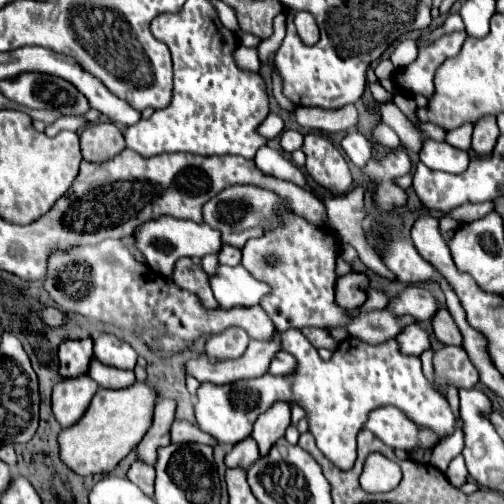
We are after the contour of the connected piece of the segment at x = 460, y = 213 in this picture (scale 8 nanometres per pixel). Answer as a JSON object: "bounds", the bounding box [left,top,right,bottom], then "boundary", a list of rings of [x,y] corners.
{"bounds":[448,202,494,222],"boundary":[[[484,202],[484,204],[462,204],[454,210],[448,212],[450,218],[454,220],[462,220],[462,222],[472,222],[472,220],[480,220],[484,218],[486,214],[490,214],[494,210],[494,204],[492,202]]]}

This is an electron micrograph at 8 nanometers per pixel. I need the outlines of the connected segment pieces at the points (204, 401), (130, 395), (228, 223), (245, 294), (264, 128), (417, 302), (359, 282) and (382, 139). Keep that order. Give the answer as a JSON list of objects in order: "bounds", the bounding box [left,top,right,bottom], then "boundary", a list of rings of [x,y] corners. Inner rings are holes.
[{"bounds":[196,330,454,470],"boundary":[[[286,330],[280,334],[282,350],[292,350],[292,356],[296,356],[296,372],[292,376],[272,376],[264,374],[260,378],[250,378],[250,380],[238,380],[234,384],[226,386],[214,386],[214,384],[202,384],[198,388],[198,400],[196,400],[196,420],[198,426],[206,432],[212,434],[220,444],[230,444],[234,446],[238,440],[248,438],[252,432],[252,424],[256,418],[266,412],[274,402],[286,402],[286,404],[298,404],[304,408],[308,416],[308,426],[310,434],[316,438],[318,448],[324,452],[324,456],[334,462],[340,470],[350,470],[356,460],[356,436],[364,428],[368,414],[380,406],[396,406],[410,420],[414,420],[420,426],[432,428],[440,440],[448,438],[454,432],[454,414],[446,402],[446,398],[436,392],[426,376],[422,374],[422,364],[420,358],[412,358],[400,352],[400,344],[396,340],[386,340],[384,344],[364,344],[364,340],[356,338],[346,338],[334,356],[330,360],[322,360],[316,352],[316,348],[302,336],[300,330]]]},{"bounds":[60,382,156,476],"boundary":[[[136,382],[134,386],[118,392],[100,388],[96,392],[96,398],[88,406],[88,412],[72,428],[64,428],[60,432],[60,460],[64,460],[64,464],[80,476],[108,474],[124,456],[128,456],[128,452],[142,440],[142,436],[150,428],[154,402],[156,392],[148,384]]]},{"bounds":[204,184,292,248],"boundary":[[[234,184],[228,186],[224,192],[220,192],[218,196],[214,196],[212,200],[208,200],[208,204],[204,204],[204,222],[222,232],[224,244],[242,248],[250,238],[262,236],[264,232],[276,228],[284,212],[292,212],[292,208],[286,200],[280,200],[276,192],[256,188],[252,184]]]},{"bounds":[210,266,272,308],"boundary":[[[220,266],[218,274],[210,278],[212,292],[222,308],[248,308],[258,306],[272,288],[256,280],[242,266]]]},{"bounds":[258,114,284,138],"boundary":[[[268,114],[266,116],[266,120],[260,124],[260,128],[258,128],[258,132],[260,132],[260,136],[264,136],[264,138],[274,138],[274,136],[278,136],[280,132],[282,132],[282,128],[284,128],[284,122],[282,122],[282,118],[278,116],[278,114]]]},{"bounds":[388,286,440,320],"boundary":[[[408,286],[396,300],[392,300],[388,304],[388,310],[396,316],[404,316],[410,314],[416,320],[432,320],[432,316],[438,312],[440,304],[438,300],[432,296],[432,292],[428,292],[426,288],[420,286]]]},{"bounds":[336,272,368,310],"boundary":[[[350,272],[336,282],[336,304],[344,310],[354,310],[366,300],[368,278],[358,272]]]},{"bounds":[374,124,402,150],"boundary":[[[378,124],[378,126],[374,128],[374,142],[382,144],[382,146],[388,146],[388,148],[394,148],[394,150],[402,146],[400,138],[396,136],[396,132],[390,130],[390,128],[384,126],[384,124]]]}]

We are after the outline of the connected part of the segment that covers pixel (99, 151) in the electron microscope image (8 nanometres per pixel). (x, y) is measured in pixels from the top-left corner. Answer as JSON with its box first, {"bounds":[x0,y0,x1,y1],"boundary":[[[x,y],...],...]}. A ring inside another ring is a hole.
{"bounds":[80,122,124,162],"boundary":[[[112,122],[88,124],[80,134],[82,156],[88,162],[106,162],[124,150],[124,136]]]}

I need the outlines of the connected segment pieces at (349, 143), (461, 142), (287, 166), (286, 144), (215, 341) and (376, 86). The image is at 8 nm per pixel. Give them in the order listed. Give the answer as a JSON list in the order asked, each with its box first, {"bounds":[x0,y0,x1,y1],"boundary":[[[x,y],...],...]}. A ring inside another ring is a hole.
[{"bounds":[342,132,374,168],"boundary":[[[350,132],[342,140],[342,150],[348,154],[348,158],[358,168],[364,168],[368,164],[368,160],[372,160],[372,156],[374,156],[374,144],[360,132]]]},{"bounds":[446,124,474,150],"boundary":[[[464,124],[464,126],[460,126],[460,128],[456,128],[456,130],[450,130],[448,134],[446,134],[446,142],[450,142],[454,148],[460,148],[460,150],[470,150],[470,136],[472,136],[472,128],[474,126],[470,126],[470,124]]]},{"bounds":[254,146,308,188],"boundary":[[[264,146],[264,148],[260,148],[260,150],[256,152],[256,158],[254,158],[254,160],[256,160],[256,164],[258,164],[264,172],[268,172],[268,174],[272,174],[272,176],[276,176],[276,178],[292,180],[292,182],[308,188],[302,172],[300,172],[300,170],[290,162],[290,158],[286,158],[282,152]]]},{"bounds":[280,130,302,154],"boundary":[[[284,130],[280,136],[280,146],[286,154],[292,154],[294,150],[298,150],[302,146],[302,134],[298,130]]]},{"bounds":[206,328,250,358],"boundary":[[[228,328],[206,342],[208,358],[238,358],[246,352],[250,336],[242,328]]]},{"bounds":[369,82,393,103],"boundary":[[[380,82],[369,83],[370,91],[373,97],[381,103],[389,103],[393,101],[393,95],[387,92],[380,84]],[[390,96],[390,98],[388,98]]]}]

